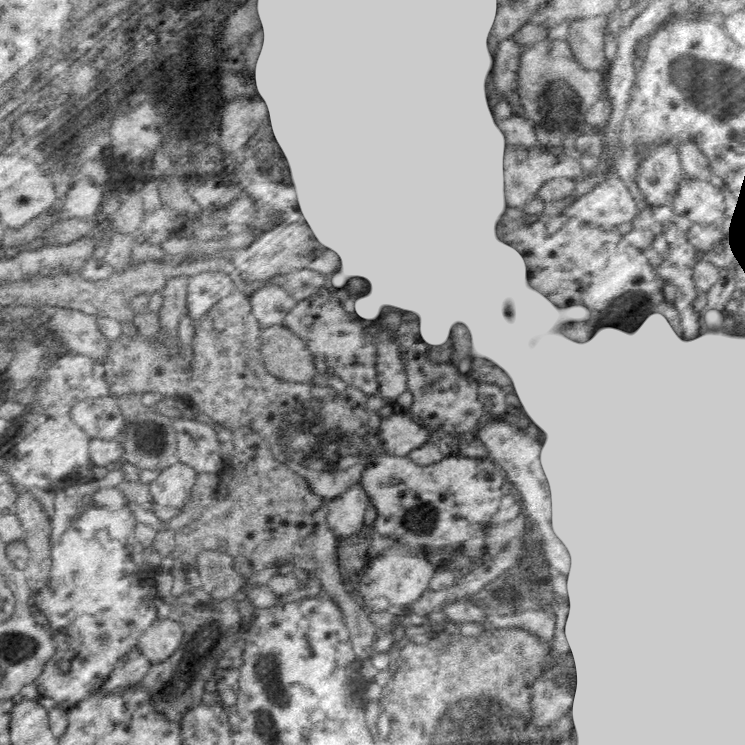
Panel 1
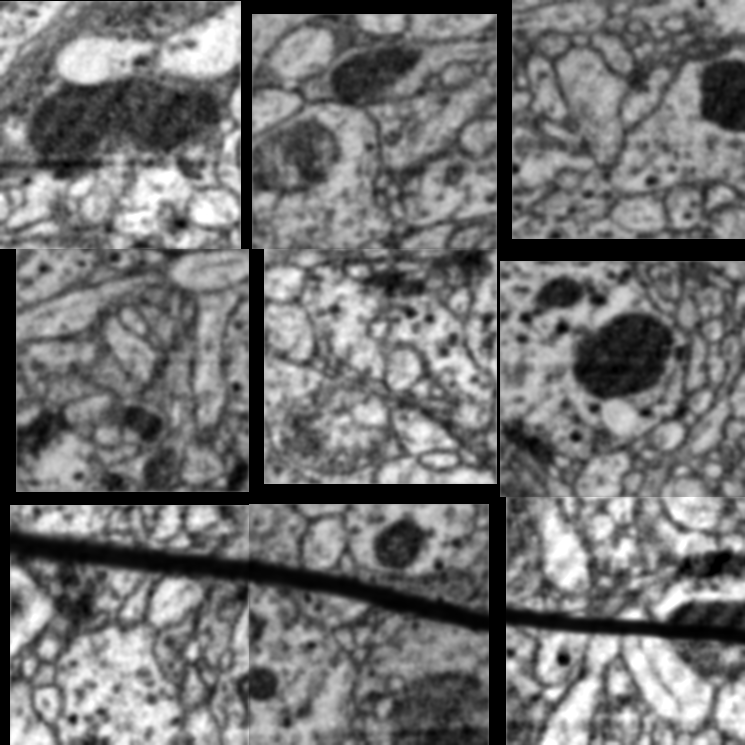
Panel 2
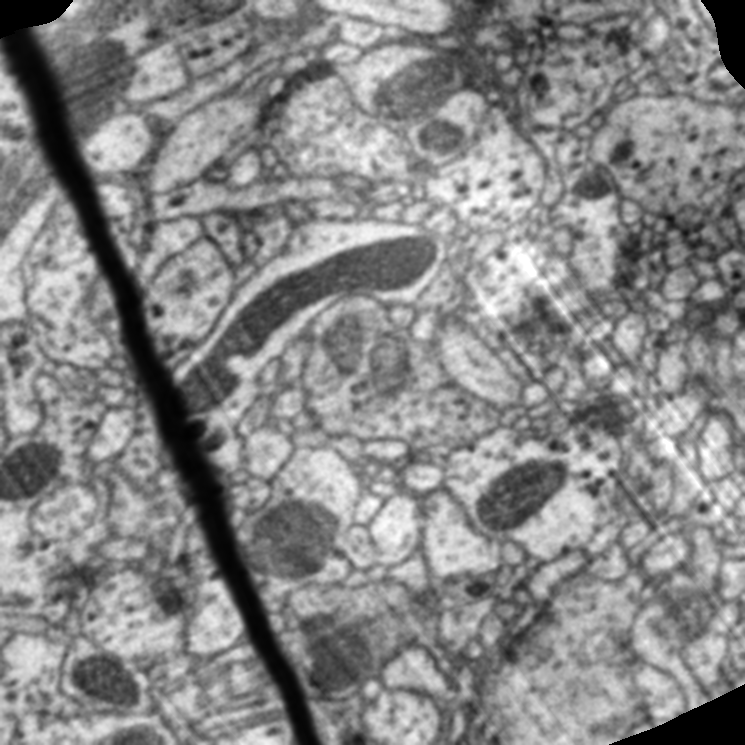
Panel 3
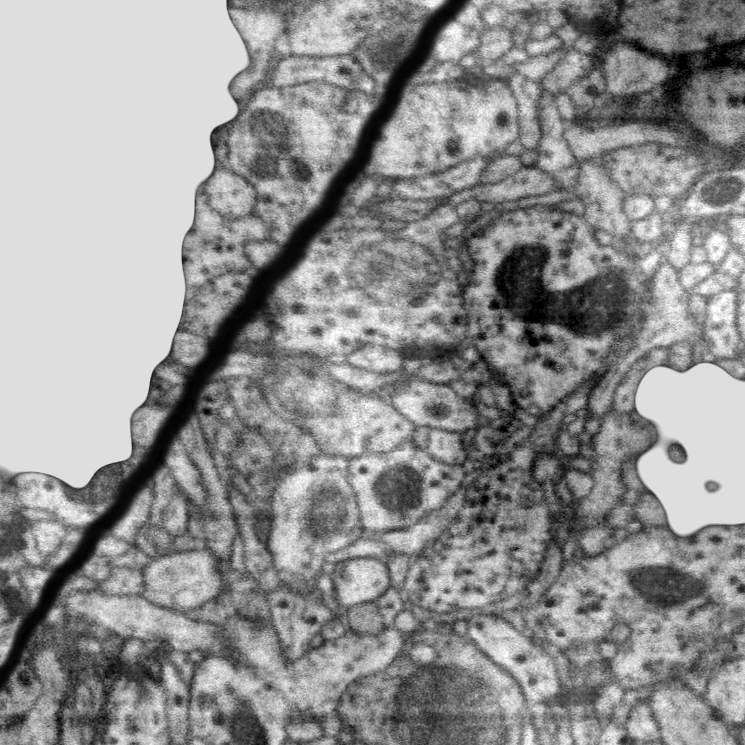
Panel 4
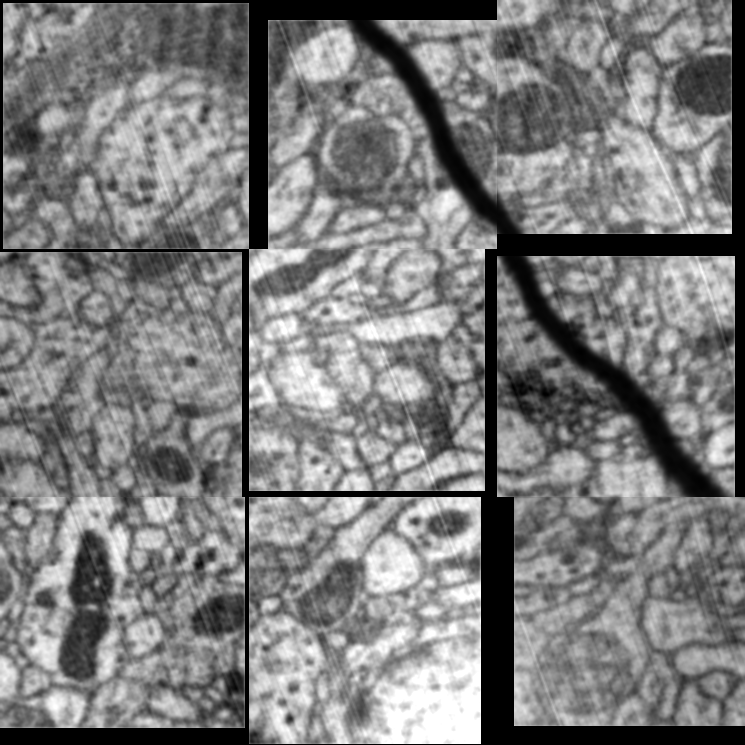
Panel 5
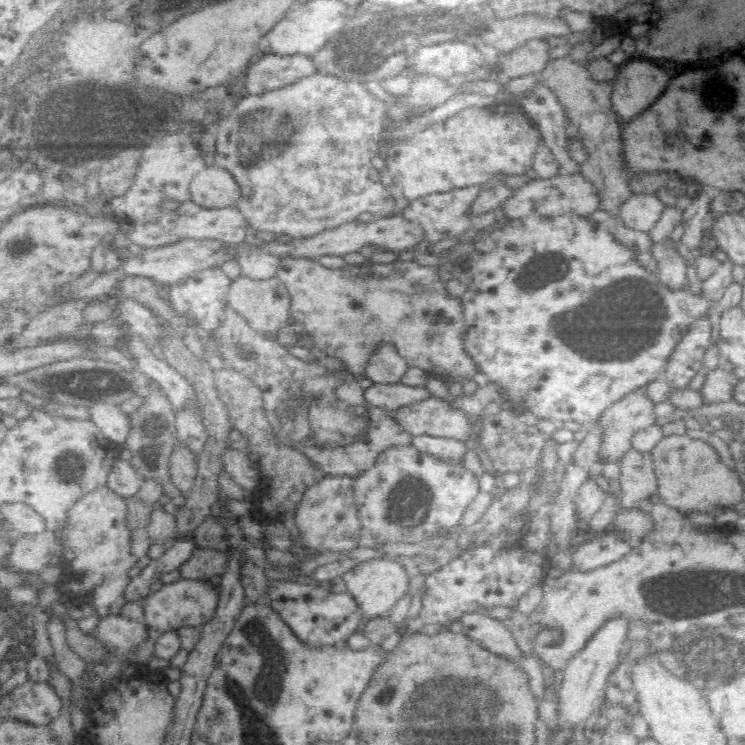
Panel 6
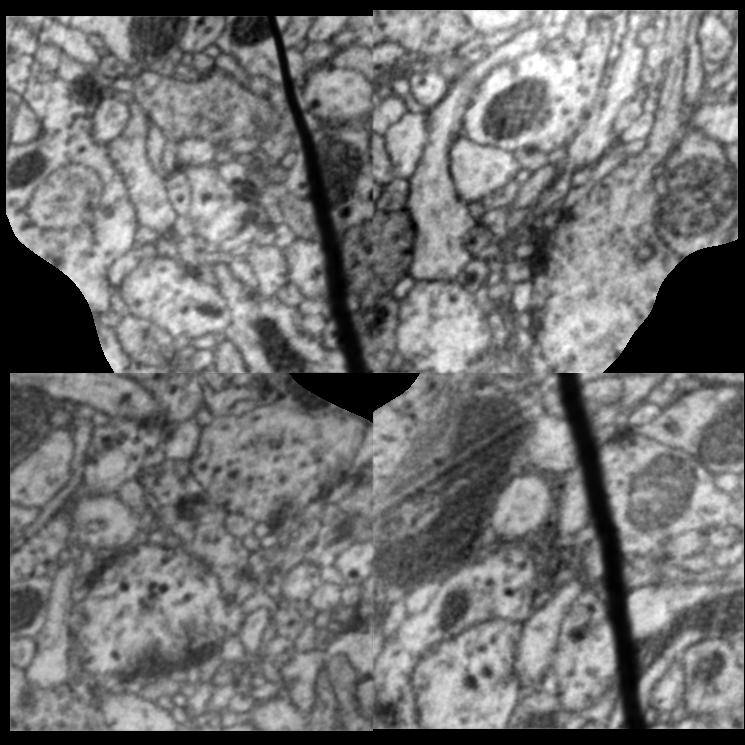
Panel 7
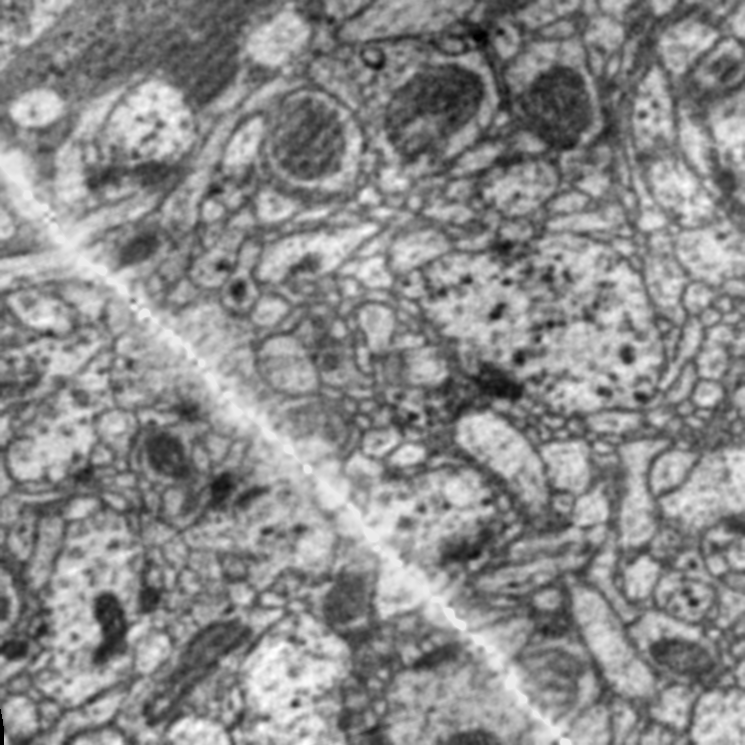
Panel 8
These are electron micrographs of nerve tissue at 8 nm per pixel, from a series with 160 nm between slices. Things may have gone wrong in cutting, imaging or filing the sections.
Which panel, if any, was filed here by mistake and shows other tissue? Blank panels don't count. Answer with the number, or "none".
none

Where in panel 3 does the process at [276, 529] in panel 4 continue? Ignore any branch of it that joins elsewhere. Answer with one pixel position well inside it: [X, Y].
[397, 532]

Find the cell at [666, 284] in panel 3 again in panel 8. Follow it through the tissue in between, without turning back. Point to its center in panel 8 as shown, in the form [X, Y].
[713, 362]

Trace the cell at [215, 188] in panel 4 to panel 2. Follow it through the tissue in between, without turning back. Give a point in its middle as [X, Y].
[218, 208]

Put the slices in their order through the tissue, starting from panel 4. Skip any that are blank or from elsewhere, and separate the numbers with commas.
4, 6, 2, 1, 8, 5, 7, 3

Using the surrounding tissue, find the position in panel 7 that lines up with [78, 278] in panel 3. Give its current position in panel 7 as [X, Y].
[427, 687]

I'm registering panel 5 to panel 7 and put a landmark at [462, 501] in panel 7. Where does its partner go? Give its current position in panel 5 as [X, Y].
[276, 26]

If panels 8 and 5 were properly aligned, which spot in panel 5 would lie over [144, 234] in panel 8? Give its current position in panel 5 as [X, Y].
[163, 238]

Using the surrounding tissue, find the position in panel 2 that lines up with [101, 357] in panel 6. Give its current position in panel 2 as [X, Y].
[114, 373]

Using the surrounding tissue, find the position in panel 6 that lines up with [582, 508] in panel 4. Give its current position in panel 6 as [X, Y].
[587, 512]

